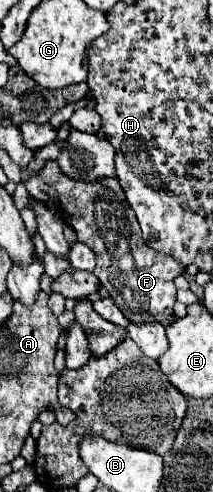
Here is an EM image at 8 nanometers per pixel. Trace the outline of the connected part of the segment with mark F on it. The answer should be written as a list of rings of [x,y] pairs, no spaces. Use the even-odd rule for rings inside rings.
[[[45,161],[43,169],[35,171],[33,175],[41,177],[51,189],[55,189],[59,197],[61,219],[75,229],[81,243],[93,249],[97,257],[97,267],[93,273],[109,291],[121,313],[135,325],[143,325],[147,321],[173,321],[173,313],[169,313],[167,307],[173,307],[175,303],[177,289],[173,279],[185,271],[185,265],[145,245],[139,223],[125,199],[119,179],[105,177],[99,181],[75,181],[59,169],[57,161]]]

